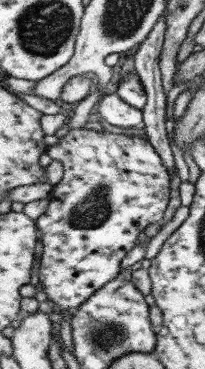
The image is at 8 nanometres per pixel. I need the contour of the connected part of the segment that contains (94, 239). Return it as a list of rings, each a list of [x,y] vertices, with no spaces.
[[[84,127],[71,129],[56,144],[48,145],[45,153],[53,161],[61,163],[63,174],[61,180],[51,186],[47,210],[34,221],[41,233],[39,284],[59,313],[68,315],[94,291],[119,276],[121,261],[137,243],[141,230],[162,218],[169,201],[170,177],[158,153],[146,139],[125,133]]]

